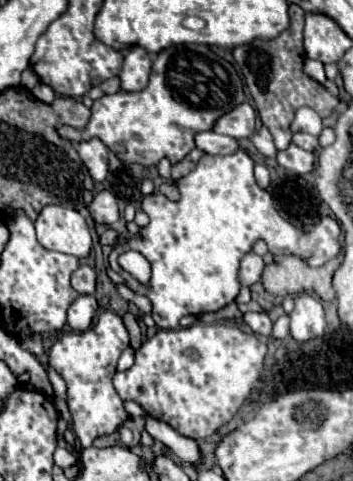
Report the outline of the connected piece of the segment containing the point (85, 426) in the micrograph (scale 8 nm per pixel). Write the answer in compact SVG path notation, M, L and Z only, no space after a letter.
M103 311L93 331L65 333L51 347L49 363L67 385L67 405L73 415L73 435L77 439L77 449L81 451L91 447L95 437L115 433L117 427L129 419L123 409L123 401L119 399L117 391L113 391L111 383L117 359L125 347L129 347L129 333L121 317L113 315L113 311Z

